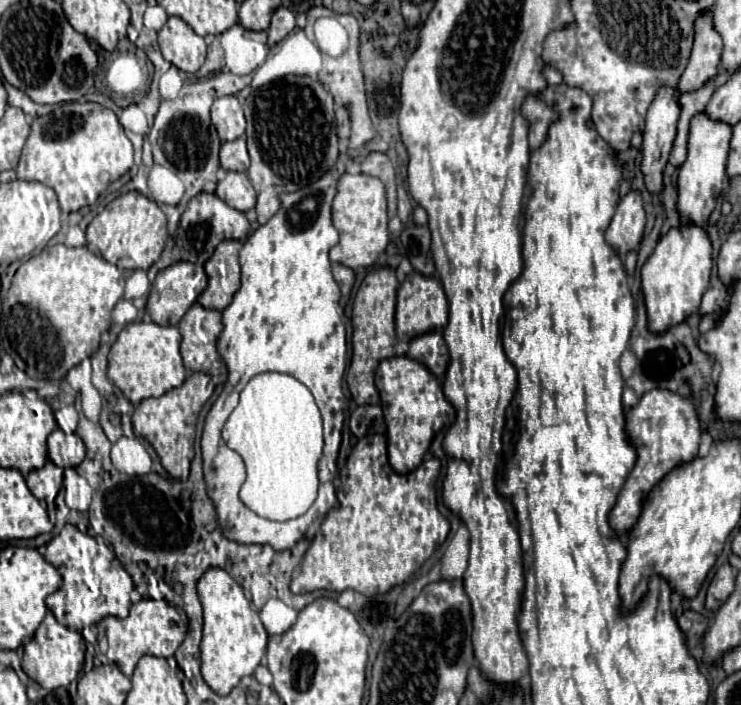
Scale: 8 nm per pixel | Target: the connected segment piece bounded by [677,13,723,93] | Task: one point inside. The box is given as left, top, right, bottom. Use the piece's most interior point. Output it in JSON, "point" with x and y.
{"point":[703,65]}

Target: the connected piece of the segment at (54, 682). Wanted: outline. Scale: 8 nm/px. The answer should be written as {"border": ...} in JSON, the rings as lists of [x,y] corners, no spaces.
{"border":[[[47,613],[39,629],[35,631],[35,637],[25,645],[25,655],[23,655],[23,671],[37,681],[45,689],[55,689],[69,685],[75,681],[83,669],[83,659],[85,659],[85,639],[81,633],[71,631],[57,623],[53,613]]]}

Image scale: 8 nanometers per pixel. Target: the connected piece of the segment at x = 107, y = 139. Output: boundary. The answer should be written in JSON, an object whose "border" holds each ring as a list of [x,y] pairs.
{"border":[[[63,103],[53,113],[37,117],[31,125],[31,135],[23,147],[17,179],[19,181],[39,181],[51,187],[57,197],[63,213],[79,211],[85,205],[93,205],[97,197],[109,187],[111,181],[125,175],[133,167],[133,145],[127,139],[123,127],[117,121],[117,115],[111,109],[105,109],[99,103]]]}

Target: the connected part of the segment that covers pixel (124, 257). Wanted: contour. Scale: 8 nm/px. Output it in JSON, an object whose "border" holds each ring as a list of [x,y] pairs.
{"border":[[[129,191],[111,201],[103,213],[99,213],[87,227],[87,247],[99,251],[109,263],[119,269],[143,269],[147,271],[159,261],[167,241],[167,217],[155,201],[147,199],[139,191]]]}

